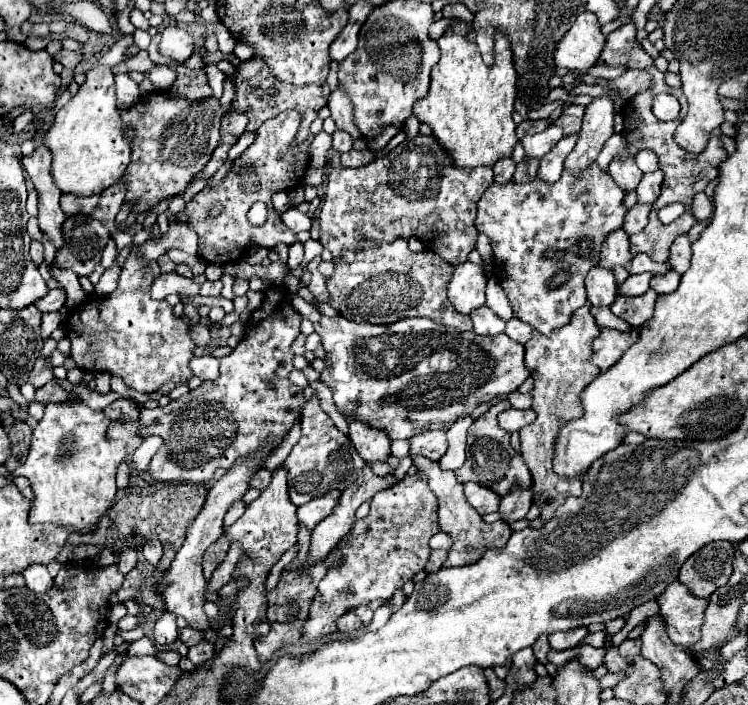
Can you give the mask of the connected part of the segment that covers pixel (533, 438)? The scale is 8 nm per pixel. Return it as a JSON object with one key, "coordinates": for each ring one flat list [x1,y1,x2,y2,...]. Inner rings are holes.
{"coordinates":[[584,305,582,309,574,311,572,321,566,327,560,327,552,335,532,333,532,339,526,343,526,367,530,369,530,375,534,379,534,387,530,391,532,395,532,409,536,411,536,421,530,423,526,429,520,431,522,439,522,459,528,465,532,473,532,491,534,491,534,503,540,507,540,519,546,523,552,519,556,507,560,505,564,493,556,489,558,475,554,473,554,437,558,435,558,429,562,421,572,421,574,417,582,417,582,403,580,393,586,389,586,383,594,381,594,377,600,375,598,367,592,367,592,341,598,337,600,329,594,323,594,317,590,315,590,305]]}

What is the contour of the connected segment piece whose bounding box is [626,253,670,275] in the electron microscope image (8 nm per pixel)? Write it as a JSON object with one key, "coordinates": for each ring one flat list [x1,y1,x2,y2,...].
{"coordinates":[[634,255,632,257,632,261,630,261,630,265,626,265,626,271,628,273,652,273,652,275,658,275,658,273,664,273,664,271,668,271,670,269,670,265,668,263,654,263,650,257,646,257,646,255]]}

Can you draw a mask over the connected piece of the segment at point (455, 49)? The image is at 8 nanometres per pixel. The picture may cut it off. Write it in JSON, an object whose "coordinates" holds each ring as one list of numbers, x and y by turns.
{"coordinates":[[458,21,438,39,442,57,432,69,430,93,414,105,416,119,432,129,432,135,446,149,448,157,452,157,452,165,460,169,474,169,480,165,494,167,500,159,510,157,518,143,516,123,512,121,516,71,508,39,496,35,496,61,492,67,486,67,478,47,466,39,470,31,472,25]]}

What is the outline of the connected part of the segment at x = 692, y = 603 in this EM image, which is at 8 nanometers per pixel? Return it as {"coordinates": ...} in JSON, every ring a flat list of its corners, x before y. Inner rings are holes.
{"coordinates":[[678,581,670,583,666,591,658,597,660,615,666,619,668,637,676,645,690,649,694,643,700,641,700,627,706,611,706,601,708,599,694,597,690,589,686,589]]}

